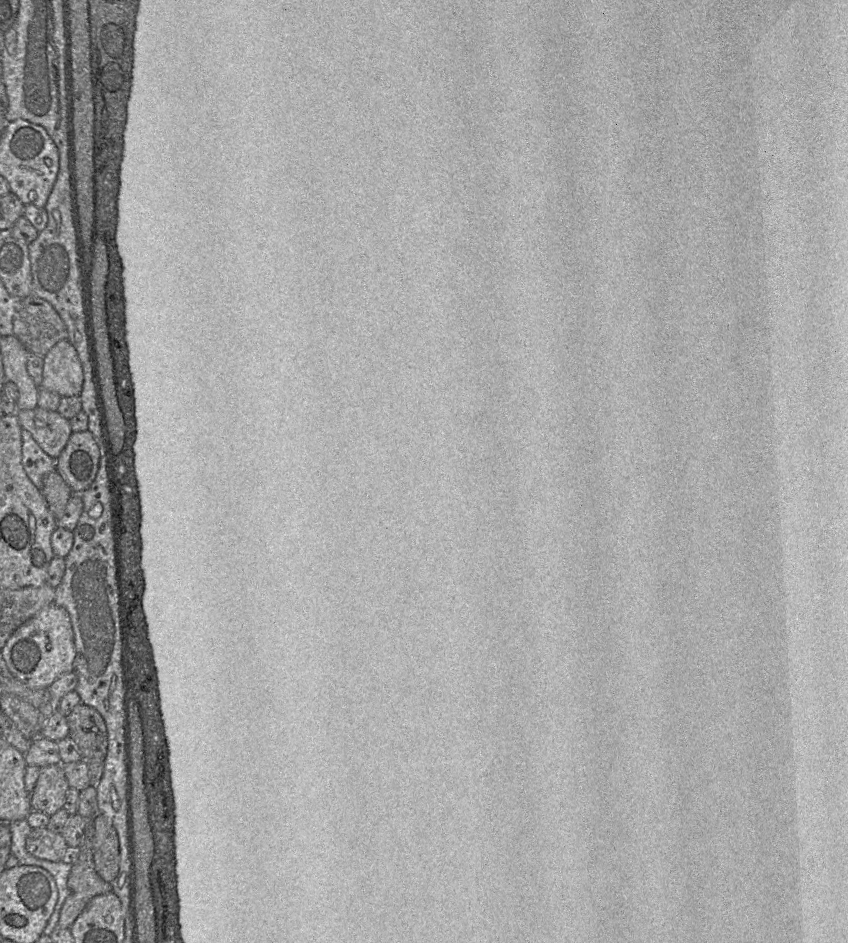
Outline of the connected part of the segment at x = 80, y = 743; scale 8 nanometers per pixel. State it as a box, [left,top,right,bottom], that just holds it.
[66,704,107,762]

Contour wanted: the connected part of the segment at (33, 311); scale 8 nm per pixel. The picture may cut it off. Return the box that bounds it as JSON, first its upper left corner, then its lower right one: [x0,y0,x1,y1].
[13,294,68,357]

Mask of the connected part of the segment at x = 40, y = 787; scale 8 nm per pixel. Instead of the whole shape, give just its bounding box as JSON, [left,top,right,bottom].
[30,764,70,816]

